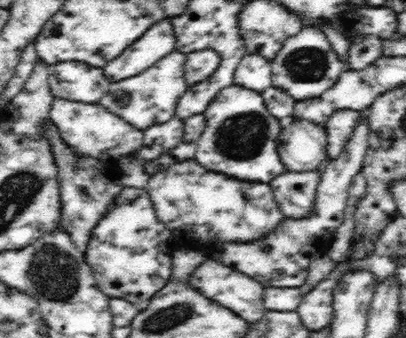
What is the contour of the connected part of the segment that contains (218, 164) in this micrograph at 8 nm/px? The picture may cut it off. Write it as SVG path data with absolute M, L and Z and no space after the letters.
M231 84L215 96L203 115L207 126L195 152L195 160L201 166L237 180L267 183L286 171L277 151L277 138L284 130L284 121L267 110L260 92Z

